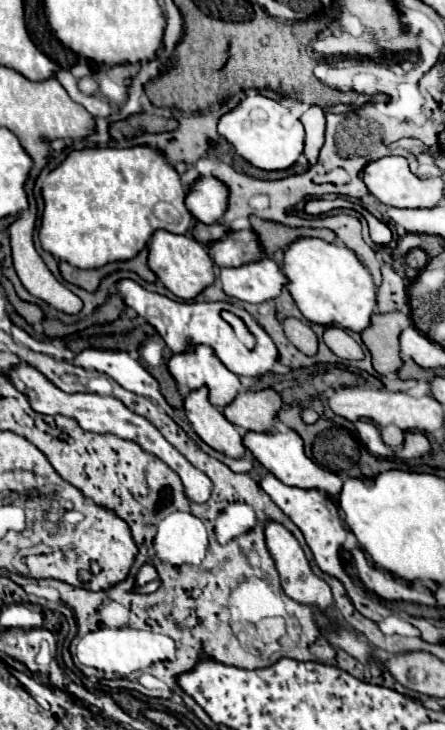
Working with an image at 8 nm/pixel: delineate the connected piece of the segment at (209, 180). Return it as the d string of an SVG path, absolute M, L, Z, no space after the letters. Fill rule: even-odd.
M199 176L185 194L191 216L203 224L221 222L229 206L229 188L215 176Z

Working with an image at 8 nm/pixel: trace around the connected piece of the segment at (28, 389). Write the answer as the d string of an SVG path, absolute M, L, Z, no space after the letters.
M23 364L19 368L11 368L9 370L9 378L11 382L17 386L17 390L21 394L25 394L25 398L29 400L31 408L39 414L49 414L49 416L55 416L55 414L61 414L61 416L67 416L67 418L73 418L77 420L77 424L83 428L83 430L89 430L89 432L111 432L111 434L117 434L119 438L125 438L125 440L133 440L137 442L145 452L151 452L155 454L157 458L161 458L167 466L171 466L183 480L183 486L185 486L185 494L201 504L205 502L209 496L211 496L211 480L207 474L203 474L201 470L197 470L195 466L191 466L191 462L175 448L171 446L163 434L145 418L145 416L139 416L135 414L133 410L129 410L121 400L113 398L113 396L99 396L99 394L67 394L67 392L61 392L57 390L41 372L37 372L35 368Z

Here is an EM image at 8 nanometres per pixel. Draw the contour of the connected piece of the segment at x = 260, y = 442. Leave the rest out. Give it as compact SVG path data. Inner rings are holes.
M279 430L247 432L243 436L243 444L257 458L259 464L263 464L275 478L279 478L287 486L295 486L295 488L303 488L303 490L321 490L321 492L327 492L329 496L337 496L339 490L341 490L343 480L337 474L317 466L313 460L309 460L305 456L301 436L295 430L287 430L287 432L279 432Z

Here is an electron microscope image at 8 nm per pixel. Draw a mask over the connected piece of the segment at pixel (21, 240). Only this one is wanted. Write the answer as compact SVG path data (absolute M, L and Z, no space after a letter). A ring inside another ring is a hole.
M29 208L23 210L19 214L19 218L8 228L11 248L13 248L13 264L15 264L15 272L21 280L21 284L27 288L29 294L33 294L35 298L41 298L49 306L63 310L67 314L77 314L81 310L81 300L71 290L67 290L61 282L57 282L55 276L49 272L49 268L45 266L45 262L41 260L41 256L37 254L37 250L33 246L33 228L35 228L35 210L29 210Z

